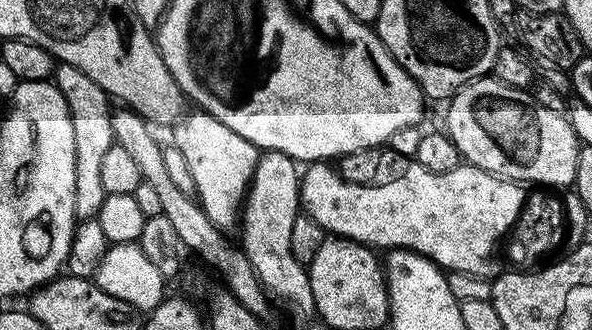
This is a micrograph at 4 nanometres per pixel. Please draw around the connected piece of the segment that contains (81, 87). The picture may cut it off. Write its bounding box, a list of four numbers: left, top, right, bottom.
[55,63,115,220]

